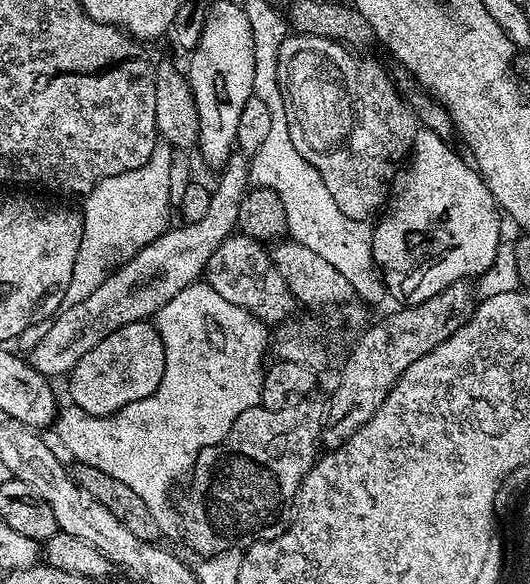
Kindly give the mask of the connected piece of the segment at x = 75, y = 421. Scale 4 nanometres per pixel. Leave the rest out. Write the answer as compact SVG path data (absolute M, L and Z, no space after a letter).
M206 281L189 284L179 294L179 303L169 301L153 316L153 325L168 353L161 385L149 397L125 405L116 415L85 415L77 413L74 406L64 406L57 416L57 432L75 463L93 465L93 469L101 469L101 473L109 473L109 477L117 477L117 481L129 485L149 505L149 513L158 521L160 532L167 533L177 523L176 508L174 511L170 503L171 486L182 475L190 476L193 460L199 453L223 442L237 417L259 403L265 370L263 354L269 351L269 335L267 339L268 328L254 315L225 301Z

